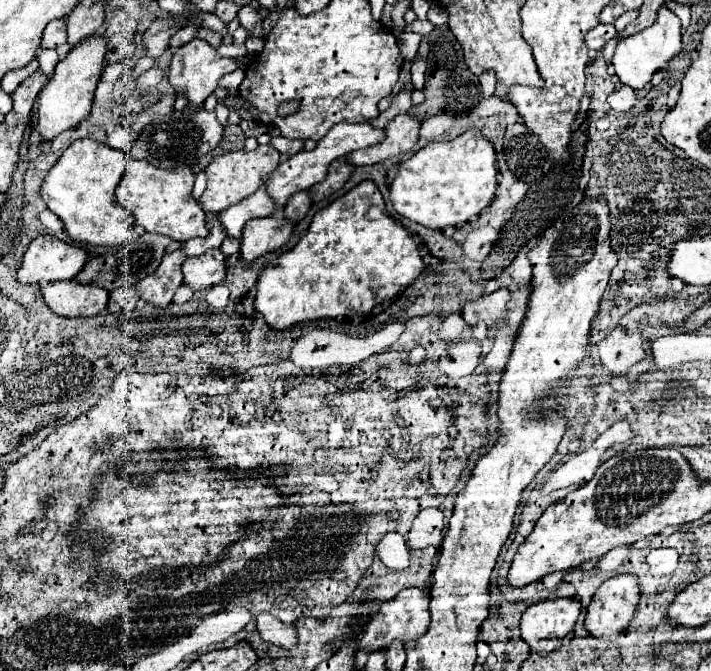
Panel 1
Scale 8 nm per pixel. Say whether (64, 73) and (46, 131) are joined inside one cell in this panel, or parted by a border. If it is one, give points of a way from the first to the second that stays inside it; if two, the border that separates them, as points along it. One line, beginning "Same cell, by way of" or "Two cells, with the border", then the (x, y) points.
Same cell, by way of (62, 102)

